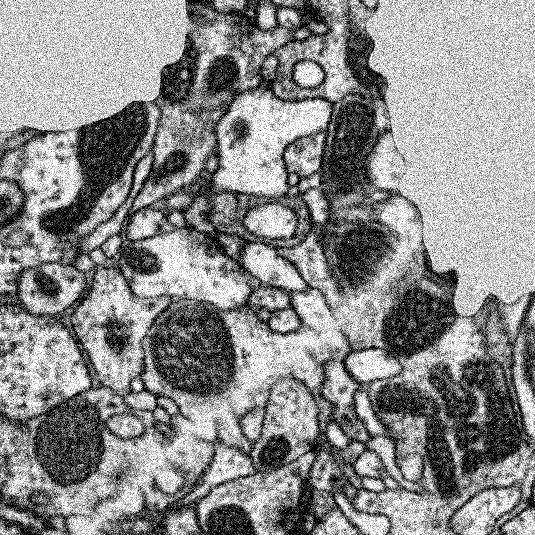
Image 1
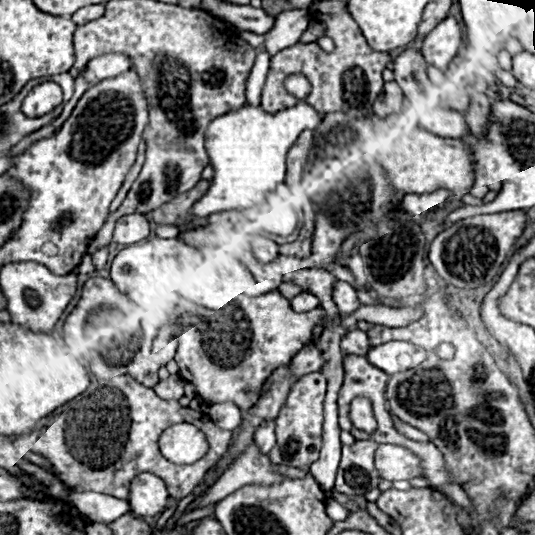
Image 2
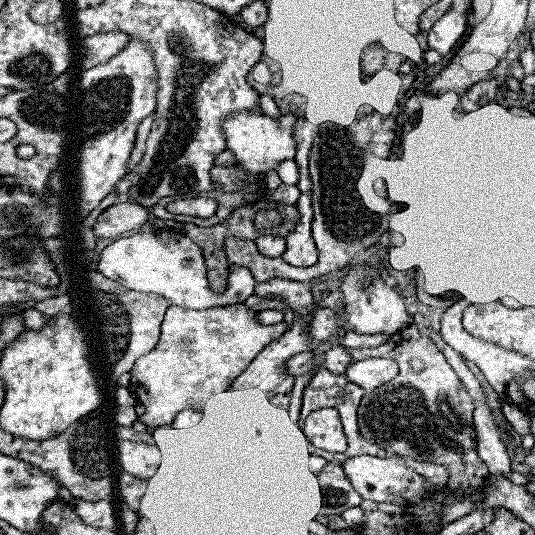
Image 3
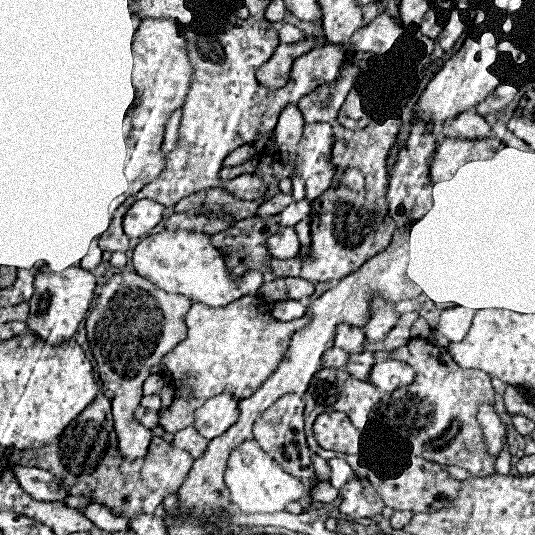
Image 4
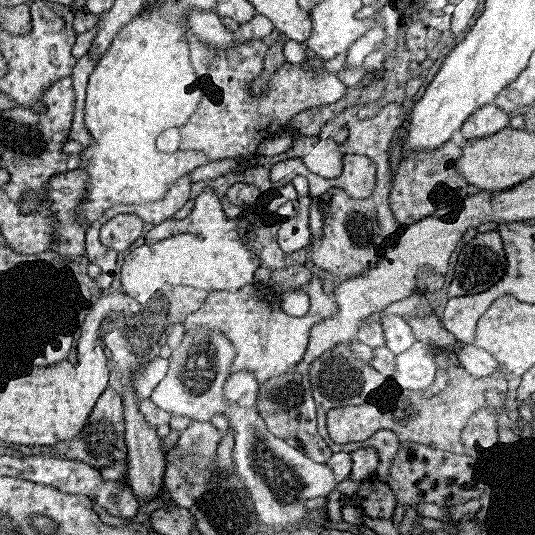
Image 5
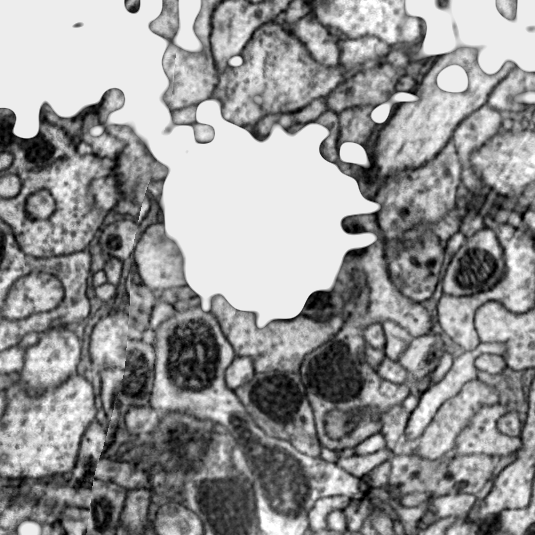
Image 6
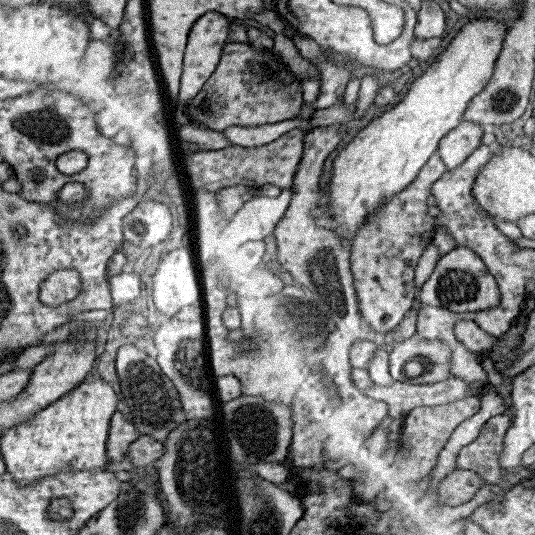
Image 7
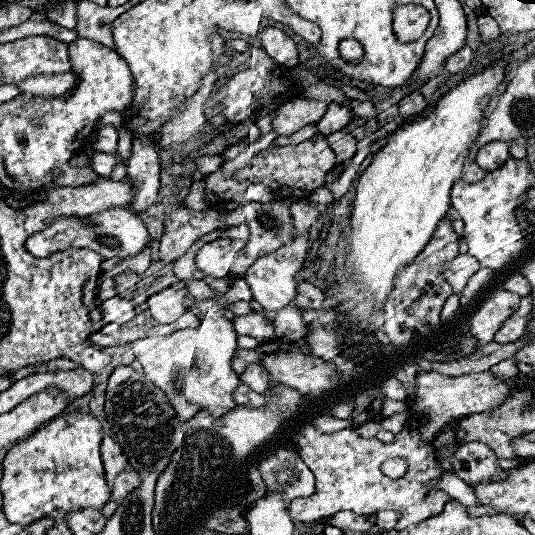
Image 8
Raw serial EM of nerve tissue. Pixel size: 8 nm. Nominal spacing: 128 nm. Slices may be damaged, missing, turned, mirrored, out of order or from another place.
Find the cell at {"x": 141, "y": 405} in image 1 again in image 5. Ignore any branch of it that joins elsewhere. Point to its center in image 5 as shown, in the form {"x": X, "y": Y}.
{"x": 155, "y": 416}

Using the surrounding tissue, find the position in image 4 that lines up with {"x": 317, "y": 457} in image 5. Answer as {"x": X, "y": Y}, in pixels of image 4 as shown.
{"x": 305, "y": 469}

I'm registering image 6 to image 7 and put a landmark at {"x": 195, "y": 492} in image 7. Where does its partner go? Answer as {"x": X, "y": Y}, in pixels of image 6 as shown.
{"x": 168, "y": 475}

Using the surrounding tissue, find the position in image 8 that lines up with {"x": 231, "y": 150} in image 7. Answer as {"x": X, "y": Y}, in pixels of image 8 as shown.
{"x": 269, "y": 154}

